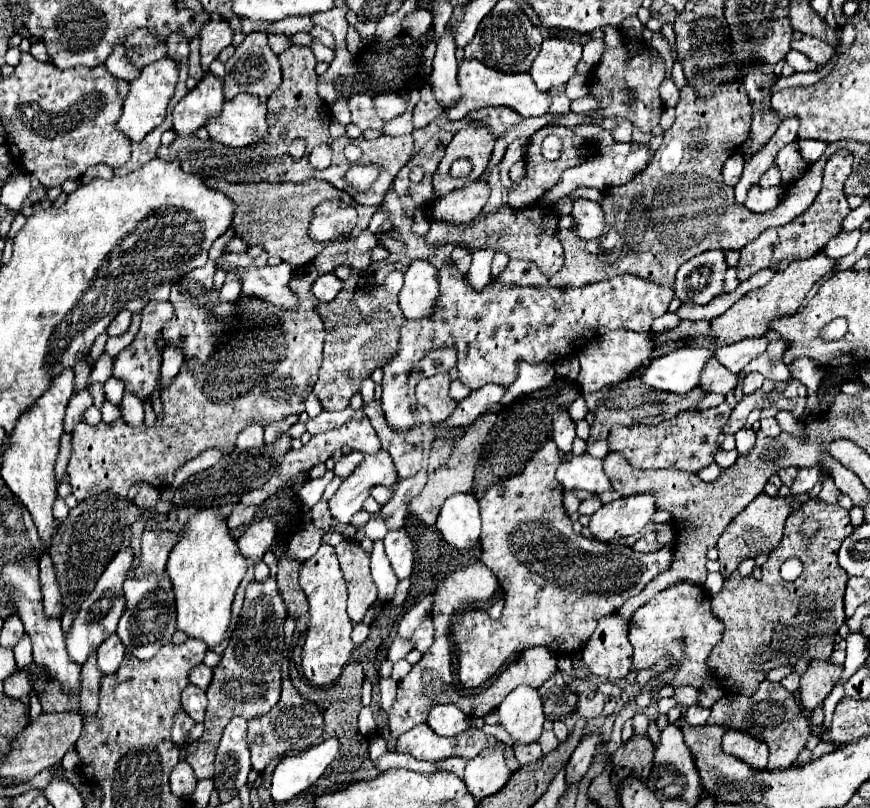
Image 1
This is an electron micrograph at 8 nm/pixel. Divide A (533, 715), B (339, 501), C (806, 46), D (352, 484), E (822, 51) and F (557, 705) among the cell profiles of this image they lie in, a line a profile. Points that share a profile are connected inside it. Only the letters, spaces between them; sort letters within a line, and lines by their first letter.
A
B D
C E
F

